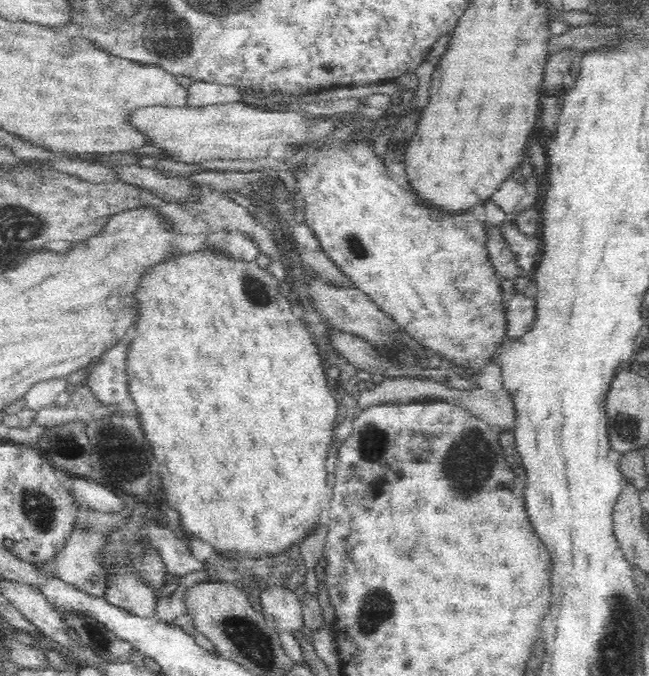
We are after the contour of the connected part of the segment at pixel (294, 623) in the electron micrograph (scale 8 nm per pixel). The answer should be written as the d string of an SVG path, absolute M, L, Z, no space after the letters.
M262 585L261 606L272 616L278 630L293 634L304 626L301 602L294 590L284 585Z

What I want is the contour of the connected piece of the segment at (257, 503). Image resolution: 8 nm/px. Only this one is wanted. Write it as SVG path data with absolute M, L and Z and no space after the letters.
M204 246L197 248L196 252L182 252L176 251L172 256L168 256L162 259L162 262L158 264L150 265L146 268L146 272L142 274L142 288L134 290L136 292L136 320L133 320L134 324L130 326L129 338L132 342L129 344L128 352L125 355L125 376L128 381L128 394L129 401L136 404L138 408L138 414L140 414L140 426L141 430L151 444L151 451L153 452L154 459L159 462L159 474L161 476L164 494L170 508L175 509L180 514L180 524L178 529L183 533L190 534L190 536L196 536L200 538L203 542L208 542L213 545L214 550L218 554L223 553L234 553L242 559L259 559L266 558L273 554L276 556L278 552L276 550L283 551L286 547L289 547L292 542L298 542L300 538L304 538L312 526L322 526L324 523L320 519L320 514L324 510L324 503L329 501L331 497L331 491L327 490L327 472L325 469L325 462L327 461L327 456L329 453L329 448L331 442L333 441L333 426L336 422L337 416L337 402L335 398L330 394L329 386L327 385L325 374L323 371L323 366L320 357L317 352L317 347L315 346L314 336L307 325L302 320L298 320L292 312L291 306L295 303L292 298L281 296L278 292L280 288L280 282L270 272L268 269L258 266L256 260L244 260L232 257L232 255L226 254L224 251L220 251L214 248L206 248Z

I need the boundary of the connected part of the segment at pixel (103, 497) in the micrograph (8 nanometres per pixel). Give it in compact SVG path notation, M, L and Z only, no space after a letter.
M70 475L71 493L77 502L82 502L86 508L94 511L120 511L124 499L116 495L106 485L89 477Z

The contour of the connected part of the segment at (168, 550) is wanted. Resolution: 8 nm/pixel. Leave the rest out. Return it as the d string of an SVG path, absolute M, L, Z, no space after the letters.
M148 518L145 528L148 530L148 545L154 545L160 551L169 576L184 576L195 571L202 571L210 564L210 562L200 562L198 558L194 558L192 551L182 543L181 537L171 534L168 528L160 527L156 520Z

